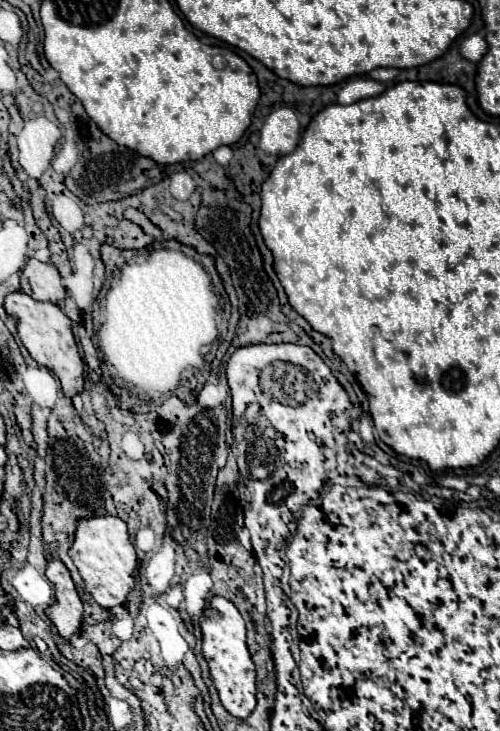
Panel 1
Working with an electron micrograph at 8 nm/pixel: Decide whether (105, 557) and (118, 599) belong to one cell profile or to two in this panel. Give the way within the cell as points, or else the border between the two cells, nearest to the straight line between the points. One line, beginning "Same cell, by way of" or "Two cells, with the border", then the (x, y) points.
Same cell, by way of (119, 599)

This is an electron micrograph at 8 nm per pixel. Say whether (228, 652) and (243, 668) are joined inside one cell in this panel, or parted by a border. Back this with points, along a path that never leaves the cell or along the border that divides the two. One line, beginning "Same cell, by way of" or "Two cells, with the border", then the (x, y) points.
Same cell, by way of (241, 656)

